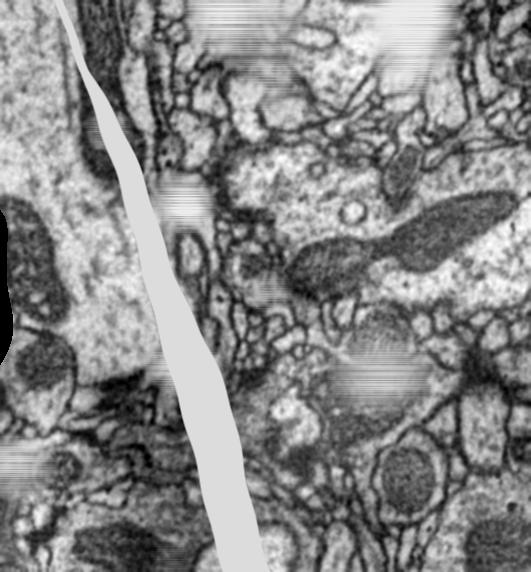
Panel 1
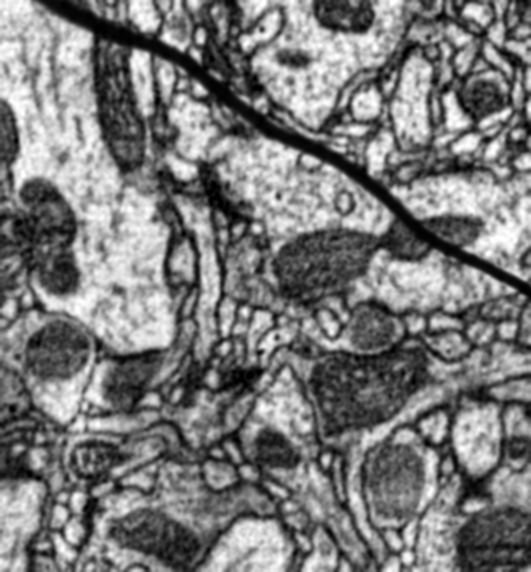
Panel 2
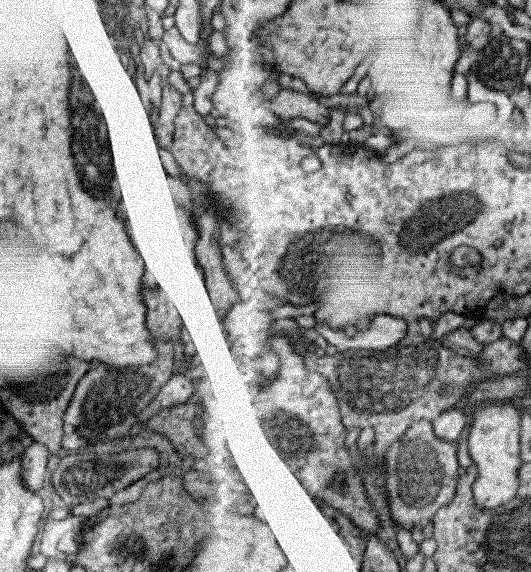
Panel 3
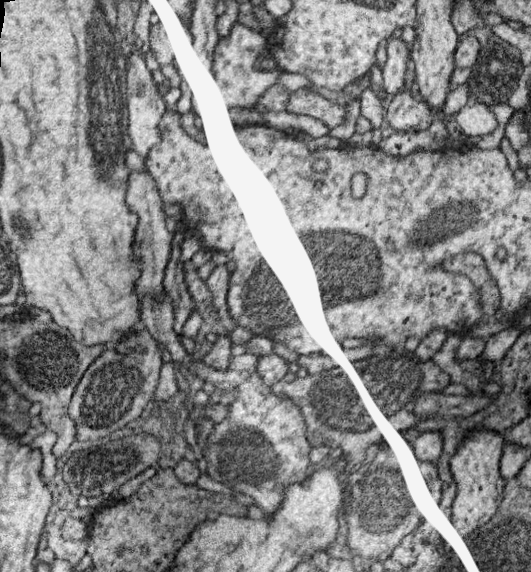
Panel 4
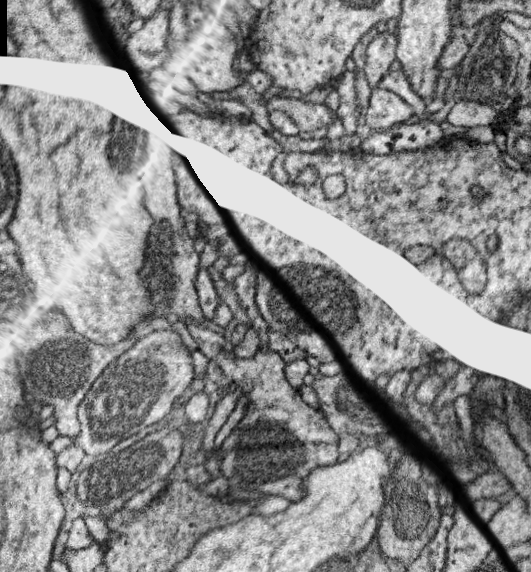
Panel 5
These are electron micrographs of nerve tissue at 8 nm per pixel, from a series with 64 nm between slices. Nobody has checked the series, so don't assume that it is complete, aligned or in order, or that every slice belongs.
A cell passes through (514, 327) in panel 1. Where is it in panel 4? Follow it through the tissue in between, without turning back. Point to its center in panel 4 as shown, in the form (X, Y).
(495, 350)

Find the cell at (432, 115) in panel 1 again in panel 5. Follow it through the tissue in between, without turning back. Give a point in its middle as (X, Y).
(423, 30)

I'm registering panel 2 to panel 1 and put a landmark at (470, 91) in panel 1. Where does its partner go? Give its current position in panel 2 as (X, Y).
(437, 117)

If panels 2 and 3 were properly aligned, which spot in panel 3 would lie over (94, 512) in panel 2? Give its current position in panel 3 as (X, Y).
(81, 529)

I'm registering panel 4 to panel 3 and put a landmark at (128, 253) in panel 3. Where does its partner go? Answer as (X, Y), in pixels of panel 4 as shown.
(133, 244)

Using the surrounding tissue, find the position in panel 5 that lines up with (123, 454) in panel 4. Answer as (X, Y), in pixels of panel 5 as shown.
(136, 462)

